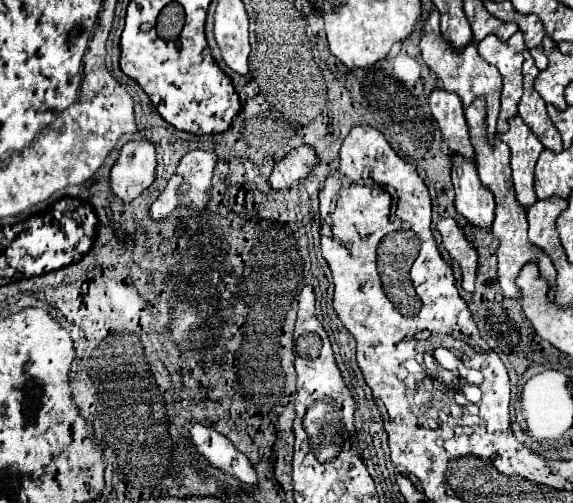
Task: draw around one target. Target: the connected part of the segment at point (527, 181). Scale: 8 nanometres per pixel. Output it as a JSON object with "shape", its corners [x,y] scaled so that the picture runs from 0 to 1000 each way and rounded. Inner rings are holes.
{"shape":[[[895,231],[888,239],[888,258],[881,266],[867,266],[871,278],[878,278],[892,298],[892,338],[895,338],[895,362],[902,398],[920,414],[927,402],[937,402],[934,390],[934,322],[948,298],[948,286],[934,274],[934,266],[916,250],[909,231]]]}

